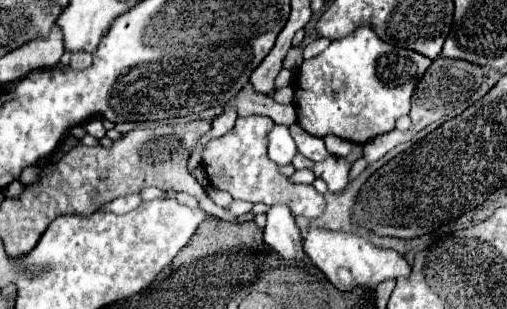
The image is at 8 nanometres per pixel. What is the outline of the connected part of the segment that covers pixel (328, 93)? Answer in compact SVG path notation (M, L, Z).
M358 27L348 37L332 41L318 57L312 57L300 65L300 73L294 85L294 103L300 109L300 127L316 137L336 135L350 143L366 143L382 133L394 129L398 117L410 113L410 97L418 79L430 67L430 59L410 49L398 49L386 45L370 27Z

